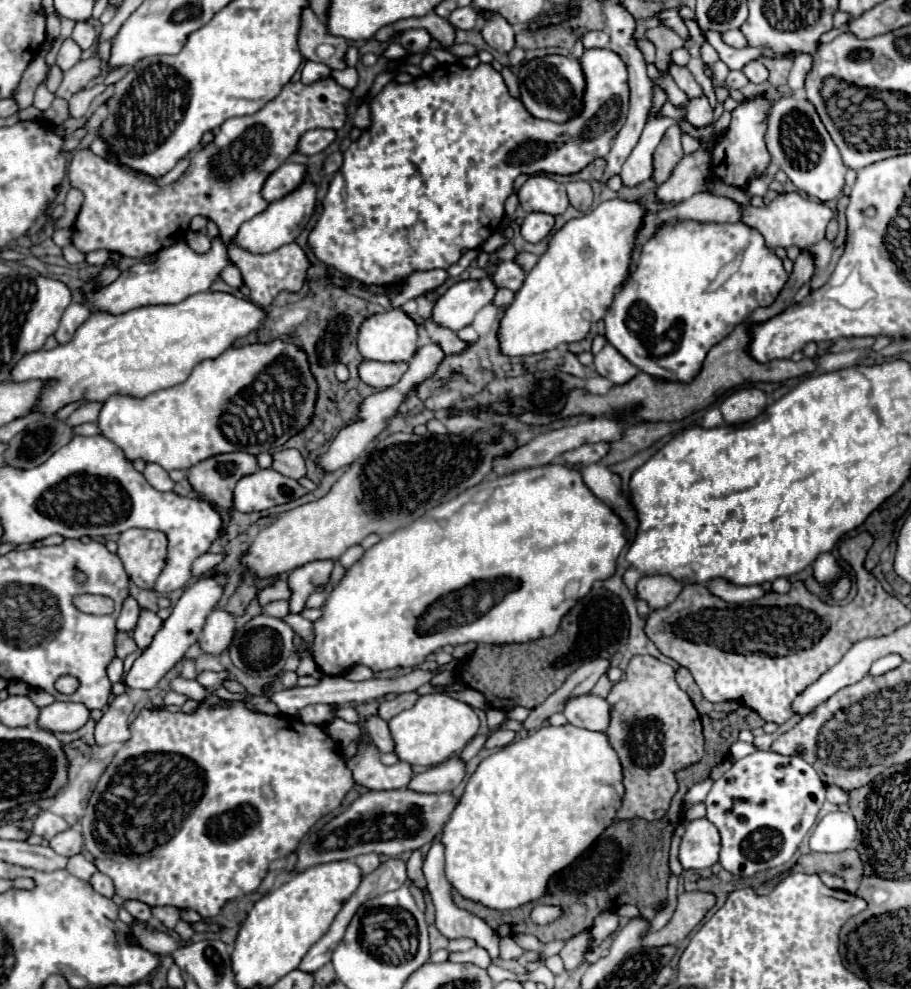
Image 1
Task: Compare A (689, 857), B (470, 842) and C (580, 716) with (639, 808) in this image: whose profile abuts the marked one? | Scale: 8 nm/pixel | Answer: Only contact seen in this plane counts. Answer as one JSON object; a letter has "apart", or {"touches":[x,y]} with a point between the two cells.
{"A":"apart","B":{"touches":[622,772]},"C":{"touches":[610,713]}}

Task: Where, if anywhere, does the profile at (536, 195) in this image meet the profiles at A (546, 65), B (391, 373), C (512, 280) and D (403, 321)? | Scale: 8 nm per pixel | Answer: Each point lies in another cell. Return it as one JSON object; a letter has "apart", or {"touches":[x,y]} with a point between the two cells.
{"A":"apart","B":"apart","C":"apart","D":"apart"}

